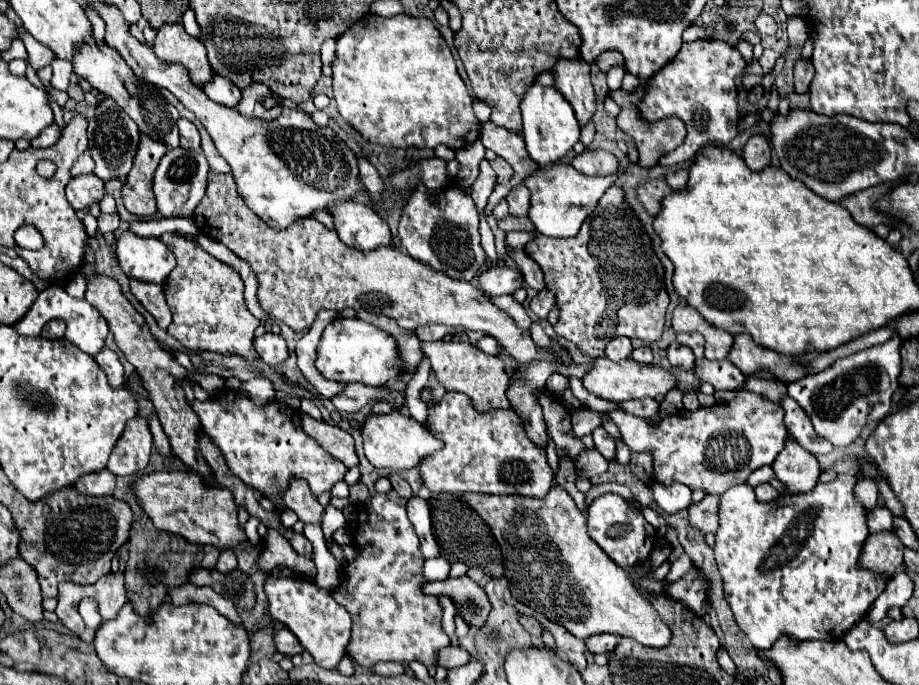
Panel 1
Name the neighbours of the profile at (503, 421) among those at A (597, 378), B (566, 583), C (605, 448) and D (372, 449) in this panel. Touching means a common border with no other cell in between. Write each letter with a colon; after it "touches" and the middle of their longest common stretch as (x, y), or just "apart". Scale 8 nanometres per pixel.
A: apart
B: touches (508, 494)
C: apart
D: touches (434, 437)

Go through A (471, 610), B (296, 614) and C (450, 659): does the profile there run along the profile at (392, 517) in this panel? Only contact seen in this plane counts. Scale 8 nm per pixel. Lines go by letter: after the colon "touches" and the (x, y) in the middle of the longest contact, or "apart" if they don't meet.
A: touches (425, 593)
B: touches (349, 615)
C: touches (439, 651)

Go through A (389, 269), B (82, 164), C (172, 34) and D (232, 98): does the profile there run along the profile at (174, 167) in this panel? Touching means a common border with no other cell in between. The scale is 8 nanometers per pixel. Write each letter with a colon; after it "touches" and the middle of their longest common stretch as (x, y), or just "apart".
A: touches (204, 193)
B: apart
C: apart
D: apart

